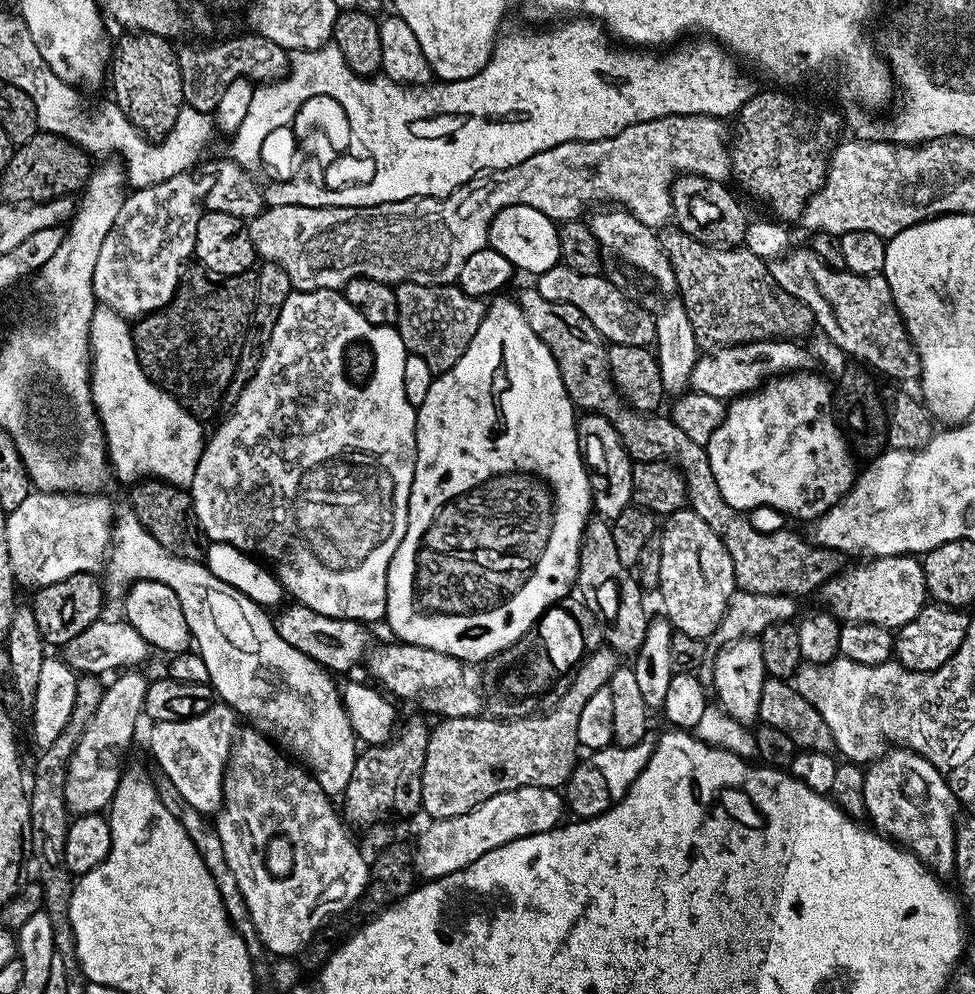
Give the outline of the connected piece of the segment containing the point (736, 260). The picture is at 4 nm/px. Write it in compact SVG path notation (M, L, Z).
M676 226L661 231L659 238L674 270L678 298L684 303L701 349L729 348L755 340L801 338L814 328L812 311L801 300L786 294L766 260L744 246L704 244Z

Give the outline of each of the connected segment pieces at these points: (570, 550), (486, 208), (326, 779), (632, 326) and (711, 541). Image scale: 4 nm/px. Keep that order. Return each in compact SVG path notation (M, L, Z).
M504 298L493 299L485 307L482 326L478 326L478 334L474 334L470 346L466 346L466 354L462 354L462 358L458 358L458 362L454 362L454 366L450 370L439 373L433 379L432 385L426 393L425 401L418 407L416 413L416 469L414 470L414 482L410 486L408 525L406 526L406 534L402 534L402 542L398 542L398 550L394 550L394 558L390 562L390 570L388 571L388 597L386 598L386 610L384 611L386 625L388 624L389 630L396 635L393 637L399 643L426 646L426 650L438 650L447 656L453 656L459 660L469 662L487 662L493 656L498 655L499 652L504 652L507 648L517 644L534 627L536 621L543 616L547 608L552 607L553 604L560 603L561 600L565 599L573 591L576 582L576 571L578 570L578 558L580 557L580 543L584 537L584 529L588 525L590 513L593 511L592 481L588 467L584 465L584 454L580 450L580 436L576 433L578 412L572 400L566 394L566 386L562 386L562 374L558 374L558 366L554 362L554 358L550 354L548 347L541 342L538 334L534 334L534 330L530 330L530 322L526 322L519 303L515 299L500 299Z
M663 116L646 122L638 122L626 126L618 135L601 140L575 140L574 142L562 142L550 150L542 150L542 154L534 154L534 158L526 158L526 162L518 162L518 166L509 168L497 168L476 176L470 182L466 182L461 188L455 188L449 196L416 196L406 198L402 202L382 202L365 208L315 208L305 204L273 204L265 207L259 216L253 216L247 221L248 233L252 244L256 248L257 257L261 261L277 264L286 270L293 289L297 292L313 292L319 288L331 288L343 290L356 276L358 278L370 278L374 282L383 284L405 284L406 282L418 282L419 284L456 284L460 279L462 265L470 254L478 254L478 250L488 247L488 227L495 216L506 206L534 206L534 210L542 210L551 220L563 222L565 220L581 219L593 206L604 206L609 202L615 202L619 207L634 214L638 222L642 222L648 228L660 230L673 219L671 202L671 188L677 176L681 173L690 175L702 175L708 179L727 181L732 171L732 158L730 155L730 132L724 129L725 121L715 116Z
M124 510L121 516L119 513L115 517L112 543L106 557L106 572L107 568L108 580L116 588L123 589L140 580L153 580L172 585L174 594L178 594L178 602L182 602L182 614L186 618L191 643L195 651L199 652L202 662L206 662L206 670L210 670L208 683L212 685L213 693L219 699L221 696L237 712L235 713L237 717L245 716L248 719L247 723L257 732L268 737L285 753L295 757L311 772L326 795L336 798L344 793L350 782L350 774L354 774L358 739L344 709L341 689L332 681L334 679L332 672L316 662L314 658L307 657L300 650L290 646L278 634L273 617L259 604L246 598L242 590L229 584L220 584L218 587L216 575L206 571L203 563L181 562L177 556L171 556L144 529L142 522L138 522L138 518L131 510Z
M561 262L550 270L539 273L535 277L534 286L538 294L542 294L542 298L550 298L550 302L566 302L570 306L578 306L578 310L582 310L594 330L598 330L598 334L608 344L647 345L656 335L653 313L636 301L628 299L622 290L615 288L603 275L578 274Z
M690 510L673 512L662 524L660 540L660 596L664 599L663 615L672 623L673 629L682 634L690 634L690 638L707 641L715 637L718 626L728 609L730 598L738 591L734 562L726 550L724 540L698 518Z

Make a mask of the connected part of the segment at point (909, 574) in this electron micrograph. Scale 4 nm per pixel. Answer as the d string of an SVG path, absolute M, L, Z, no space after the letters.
M915 555L877 556L857 568L845 567L824 583L827 611L845 624L874 622L897 630L906 626L929 603L923 563Z

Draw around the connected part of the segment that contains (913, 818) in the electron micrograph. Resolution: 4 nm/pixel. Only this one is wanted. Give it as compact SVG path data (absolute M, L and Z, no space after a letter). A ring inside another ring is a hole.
M892 746L887 750L885 756L875 757L864 773L867 819L872 819L875 831L913 852L937 876L947 877L947 872L956 867L957 798L929 760L908 748Z

